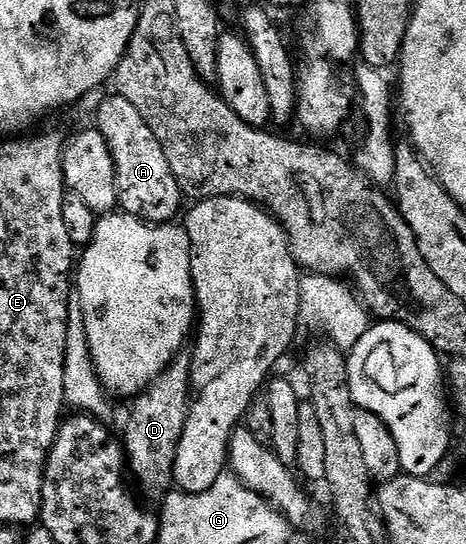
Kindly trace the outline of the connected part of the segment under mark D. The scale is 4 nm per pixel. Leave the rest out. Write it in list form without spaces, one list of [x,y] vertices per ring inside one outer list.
[[[183,351],[175,357],[163,373],[160,374],[146,388],[144,393],[133,398],[130,409],[130,418],[126,421],[126,433],[124,432],[124,444],[126,447],[126,459],[129,472],[150,493],[165,494],[175,484],[174,464],[176,463],[176,451],[180,447],[180,439],[184,435],[186,420],[190,414],[190,402],[192,400],[192,384],[190,382],[190,360],[191,354]]]

